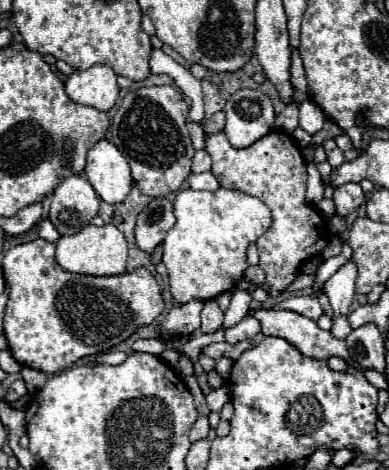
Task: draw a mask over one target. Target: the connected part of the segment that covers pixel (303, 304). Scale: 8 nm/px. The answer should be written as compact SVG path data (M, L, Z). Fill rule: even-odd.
M292 296L272 308L290 308L290 312L302 312L302 316L310 320L318 320L322 316L322 308L316 296Z

